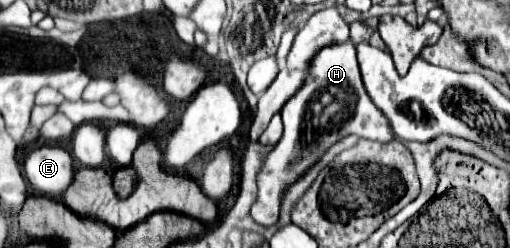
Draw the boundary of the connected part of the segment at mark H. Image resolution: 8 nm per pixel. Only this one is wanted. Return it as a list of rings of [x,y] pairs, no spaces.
[[[348,40],[346,44],[324,46],[322,50],[318,50],[318,54],[314,54],[306,70],[302,88],[298,88],[298,94],[294,94],[294,98],[290,98],[290,102],[282,106],[282,122],[282,138],[266,154],[256,176],[258,198],[250,210],[252,220],[264,228],[278,224],[280,204],[288,186],[298,182],[338,140],[350,134],[380,142],[390,142],[394,138],[388,120],[364,90],[352,40]]]

